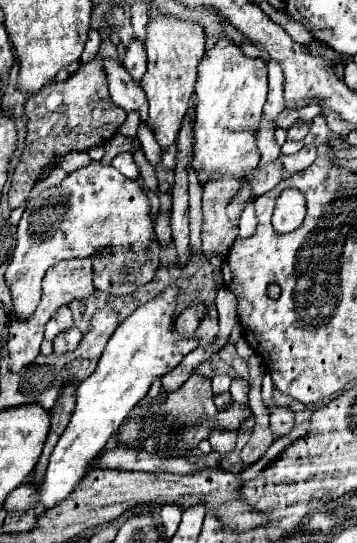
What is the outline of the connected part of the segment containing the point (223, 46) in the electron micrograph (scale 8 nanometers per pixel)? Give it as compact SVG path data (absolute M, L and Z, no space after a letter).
M220 37L212 49L208 49L198 65L196 83L196 155L194 169L198 175L206 173L230 173L240 177L246 171L258 167L260 153L256 149L256 129L260 125L262 107L268 97L266 63L252 59L228 37Z

